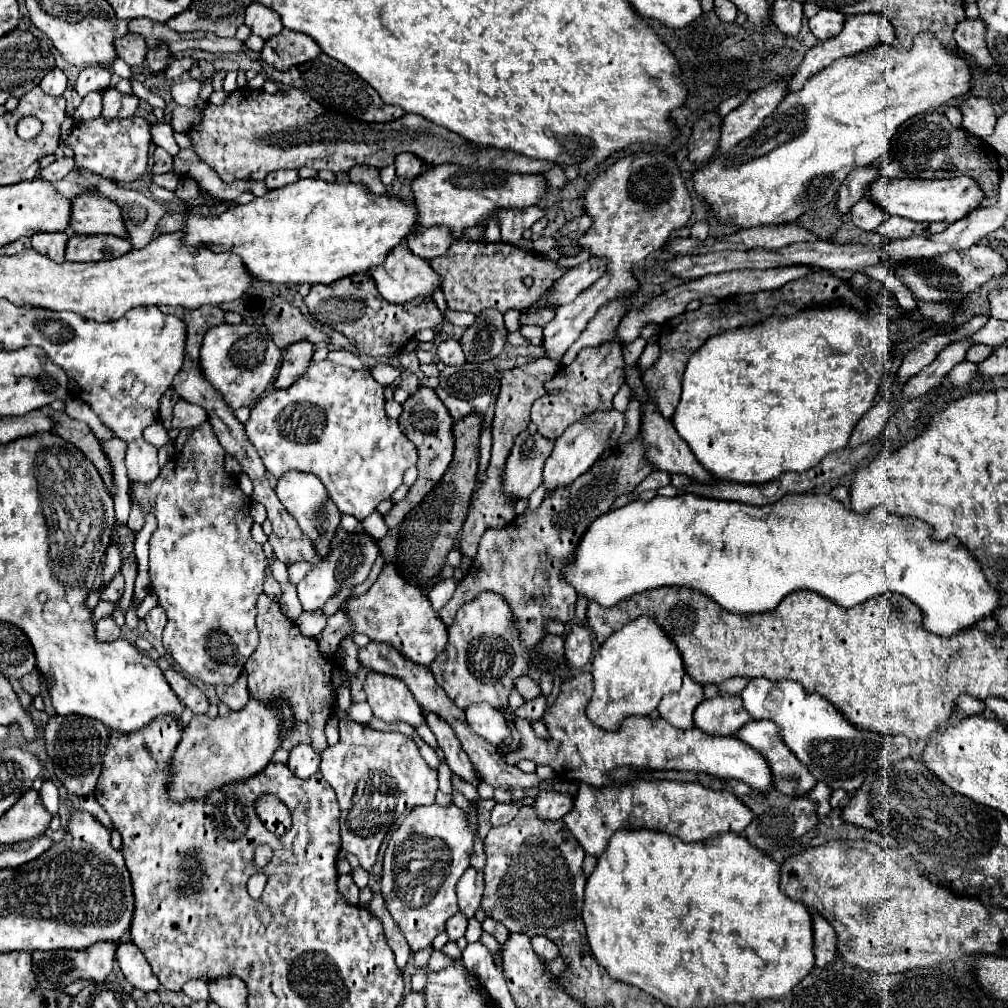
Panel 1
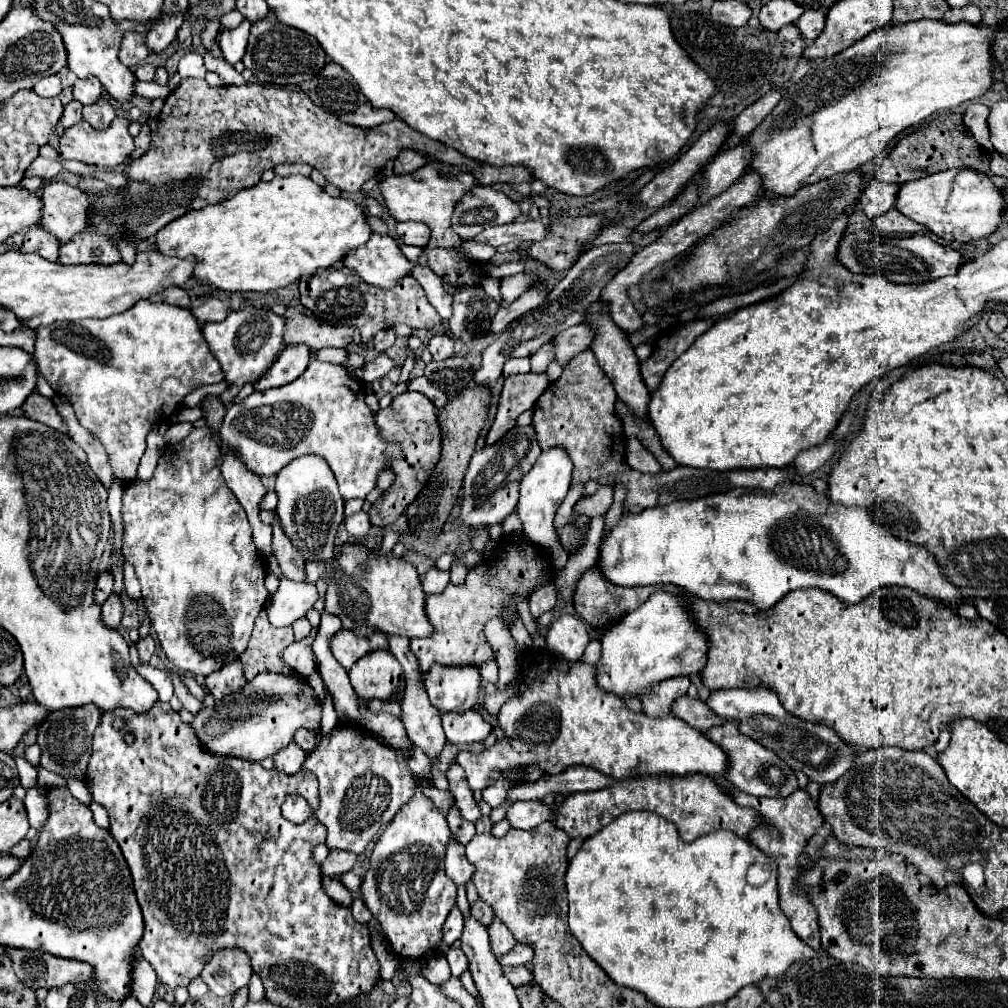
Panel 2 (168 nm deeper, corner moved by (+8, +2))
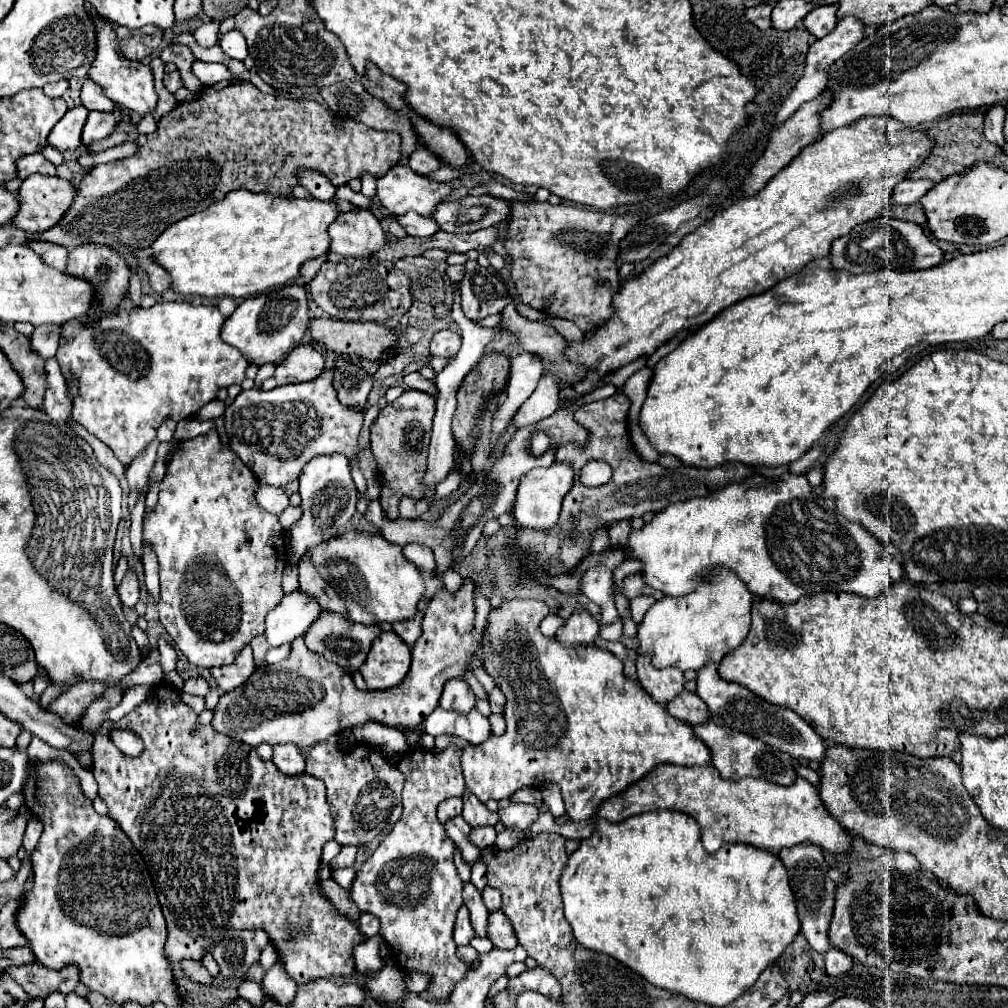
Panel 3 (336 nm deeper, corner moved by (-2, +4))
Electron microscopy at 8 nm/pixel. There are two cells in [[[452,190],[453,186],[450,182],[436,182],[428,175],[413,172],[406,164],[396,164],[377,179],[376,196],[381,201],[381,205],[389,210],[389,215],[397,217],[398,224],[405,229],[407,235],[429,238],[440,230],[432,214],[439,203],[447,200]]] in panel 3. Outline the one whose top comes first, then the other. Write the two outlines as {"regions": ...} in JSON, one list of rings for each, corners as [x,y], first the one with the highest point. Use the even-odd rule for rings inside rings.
{"regions":[[[[396,164],[385,175],[377,179],[376,196],[381,201],[381,205],[389,210],[389,215],[399,217],[413,211],[421,216],[432,217],[436,206],[447,200],[452,190],[453,186],[450,182],[436,182],[428,175],[413,172],[406,164]]],[[[413,211],[402,214],[397,217],[397,220],[409,236],[429,238],[440,230],[439,225],[436,225],[432,217],[421,216]]]]}

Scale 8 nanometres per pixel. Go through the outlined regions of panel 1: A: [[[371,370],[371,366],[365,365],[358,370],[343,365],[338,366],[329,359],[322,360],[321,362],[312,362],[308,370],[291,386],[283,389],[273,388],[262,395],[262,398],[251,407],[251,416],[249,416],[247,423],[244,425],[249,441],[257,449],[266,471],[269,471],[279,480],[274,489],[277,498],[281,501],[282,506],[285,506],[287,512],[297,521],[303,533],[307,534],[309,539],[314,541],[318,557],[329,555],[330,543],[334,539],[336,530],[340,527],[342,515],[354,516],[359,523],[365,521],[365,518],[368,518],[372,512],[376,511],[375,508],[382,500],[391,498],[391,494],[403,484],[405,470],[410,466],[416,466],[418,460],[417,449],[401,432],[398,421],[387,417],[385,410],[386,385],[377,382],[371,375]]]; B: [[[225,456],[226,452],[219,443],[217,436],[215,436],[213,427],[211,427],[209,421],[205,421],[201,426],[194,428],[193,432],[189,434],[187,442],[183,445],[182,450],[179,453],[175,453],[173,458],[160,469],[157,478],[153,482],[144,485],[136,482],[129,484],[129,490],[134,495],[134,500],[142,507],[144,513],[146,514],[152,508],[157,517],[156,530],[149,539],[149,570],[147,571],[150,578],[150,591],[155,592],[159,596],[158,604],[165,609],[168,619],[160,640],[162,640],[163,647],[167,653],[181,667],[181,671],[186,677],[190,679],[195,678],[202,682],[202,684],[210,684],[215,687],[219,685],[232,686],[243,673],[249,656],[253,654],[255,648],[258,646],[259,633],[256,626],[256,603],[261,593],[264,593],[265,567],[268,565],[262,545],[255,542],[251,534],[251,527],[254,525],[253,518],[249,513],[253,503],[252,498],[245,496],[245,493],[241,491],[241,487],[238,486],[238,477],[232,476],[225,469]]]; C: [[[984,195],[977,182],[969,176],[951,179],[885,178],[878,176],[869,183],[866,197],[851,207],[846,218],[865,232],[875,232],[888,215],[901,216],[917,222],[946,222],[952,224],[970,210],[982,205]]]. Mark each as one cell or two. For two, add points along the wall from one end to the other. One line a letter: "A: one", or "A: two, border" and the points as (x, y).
A: two, border (278, 478), (290, 469), (311, 472), (324, 486), (328, 498), (342, 514)
B: one
C: two, border (866, 196), (877, 205), (887, 215)

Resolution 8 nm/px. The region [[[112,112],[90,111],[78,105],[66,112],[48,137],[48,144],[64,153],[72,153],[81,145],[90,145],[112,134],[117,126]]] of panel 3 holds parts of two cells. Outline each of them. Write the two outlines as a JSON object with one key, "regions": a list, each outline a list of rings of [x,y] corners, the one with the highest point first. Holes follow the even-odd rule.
{"regions":[[[[78,105],[66,112],[49,133],[48,144],[64,153],[68,153],[67,150],[72,153],[79,148],[89,111],[85,106]]],[[[89,111],[81,135],[82,145],[90,145],[93,141],[99,141],[109,136],[115,131],[117,123],[117,118],[112,112]]]]}

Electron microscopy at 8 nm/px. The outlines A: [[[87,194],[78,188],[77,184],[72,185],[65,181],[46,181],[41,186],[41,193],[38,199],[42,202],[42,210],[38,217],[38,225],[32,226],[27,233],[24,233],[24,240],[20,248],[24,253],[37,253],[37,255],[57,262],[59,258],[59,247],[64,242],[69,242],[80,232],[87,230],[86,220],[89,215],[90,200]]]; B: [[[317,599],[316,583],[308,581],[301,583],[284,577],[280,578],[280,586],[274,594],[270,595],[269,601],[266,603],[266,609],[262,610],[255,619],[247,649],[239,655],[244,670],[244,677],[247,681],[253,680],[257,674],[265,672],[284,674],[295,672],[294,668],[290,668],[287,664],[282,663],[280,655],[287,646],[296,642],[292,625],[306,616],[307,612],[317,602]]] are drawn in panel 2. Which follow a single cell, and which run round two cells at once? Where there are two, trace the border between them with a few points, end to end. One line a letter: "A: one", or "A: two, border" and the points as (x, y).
A: two, border (37, 226), (52, 234), (61, 243)
B: two, border (266, 609), (265, 615), (272, 625), (276, 627), (291, 627)

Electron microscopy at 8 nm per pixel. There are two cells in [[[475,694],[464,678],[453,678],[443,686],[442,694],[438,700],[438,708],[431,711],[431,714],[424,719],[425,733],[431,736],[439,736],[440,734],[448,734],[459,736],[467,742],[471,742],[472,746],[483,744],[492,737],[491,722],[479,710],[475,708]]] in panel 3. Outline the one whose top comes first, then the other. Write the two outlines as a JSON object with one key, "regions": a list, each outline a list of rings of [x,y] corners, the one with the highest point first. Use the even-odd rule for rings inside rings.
{"regions":[[[[453,678],[443,686],[438,707],[460,714],[469,714],[475,707],[475,694],[464,678]]],[[[474,707],[469,714],[460,714],[444,708],[435,708],[424,719],[425,733],[431,736],[448,734],[459,736],[472,746],[483,744],[492,737],[491,722]]]]}

